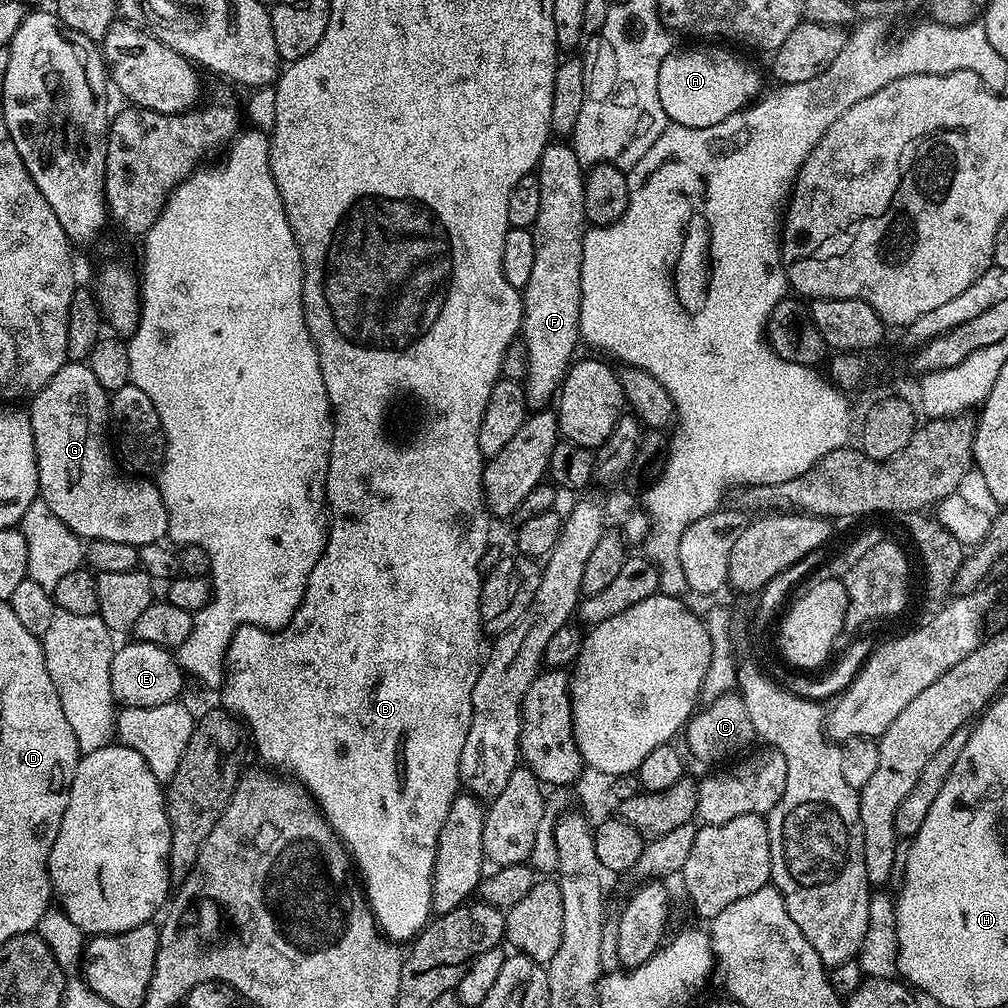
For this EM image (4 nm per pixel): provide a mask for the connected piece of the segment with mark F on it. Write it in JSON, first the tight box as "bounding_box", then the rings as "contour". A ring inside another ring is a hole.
{"bounding_box":[519,142,586,410],"contour":[[[549,142],[542,150],[542,158],[536,163],[534,175],[538,178],[538,186],[542,186],[542,195],[538,218],[531,226],[534,266],[530,282],[526,282],[522,290],[524,313],[519,335],[526,346],[528,359],[528,369],[522,381],[524,397],[528,400],[529,409],[544,410],[553,403],[564,373],[577,355],[576,344],[581,343],[580,275],[582,242],[586,231],[586,168],[578,162],[571,143]]]}

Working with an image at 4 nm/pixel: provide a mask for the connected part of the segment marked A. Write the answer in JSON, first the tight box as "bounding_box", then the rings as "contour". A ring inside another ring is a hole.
{"bounding_box":[658,46,761,128],"contour":[[[720,46],[669,52],[658,70],[658,99],[669,121],[687,128],[714,126],[748,107],[761,95],[760,76],[744,60],[735,60]]]}

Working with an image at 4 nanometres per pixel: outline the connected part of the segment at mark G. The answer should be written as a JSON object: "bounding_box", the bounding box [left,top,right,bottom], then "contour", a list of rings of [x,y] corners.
{"bounding_box":[30,362,168,549],"contour":[[[65,362],[58,370],[58,374],[54,374],[54,378],[50,378],[48,385],[31,397],[30,404],[32,404],[32,408],[30,407],[30,415],[32,429],[34,430],[34,450],[36,451],[36,461],[38,462],[39,499],[44,500],[46,506],[50,506],[50,510],[54,510],[54,514],[58,514],[58,518],[62,518],[62,522],[66,522],[66,526],[70,526],[70,530],[75,536],[81,537],[85,541],[126,542],[127,544],[133,544],[136,549],[139,549],[144,544],[161,543],[168,534],[166,502],[162,502],[162,494],[153,481],[151,484],[148,480],[139,480],[141,477],[136,474],[127,476],[126,473],[120,472],[119,466],[116,465],[116,460],[112,457],[111,450],[108,449],[108,442],[110,446],[109,397],[109,392],[102,386],[98,386],[98,378],[94,378],[94,374],[90,374],[87,363],[84,362]]]}

